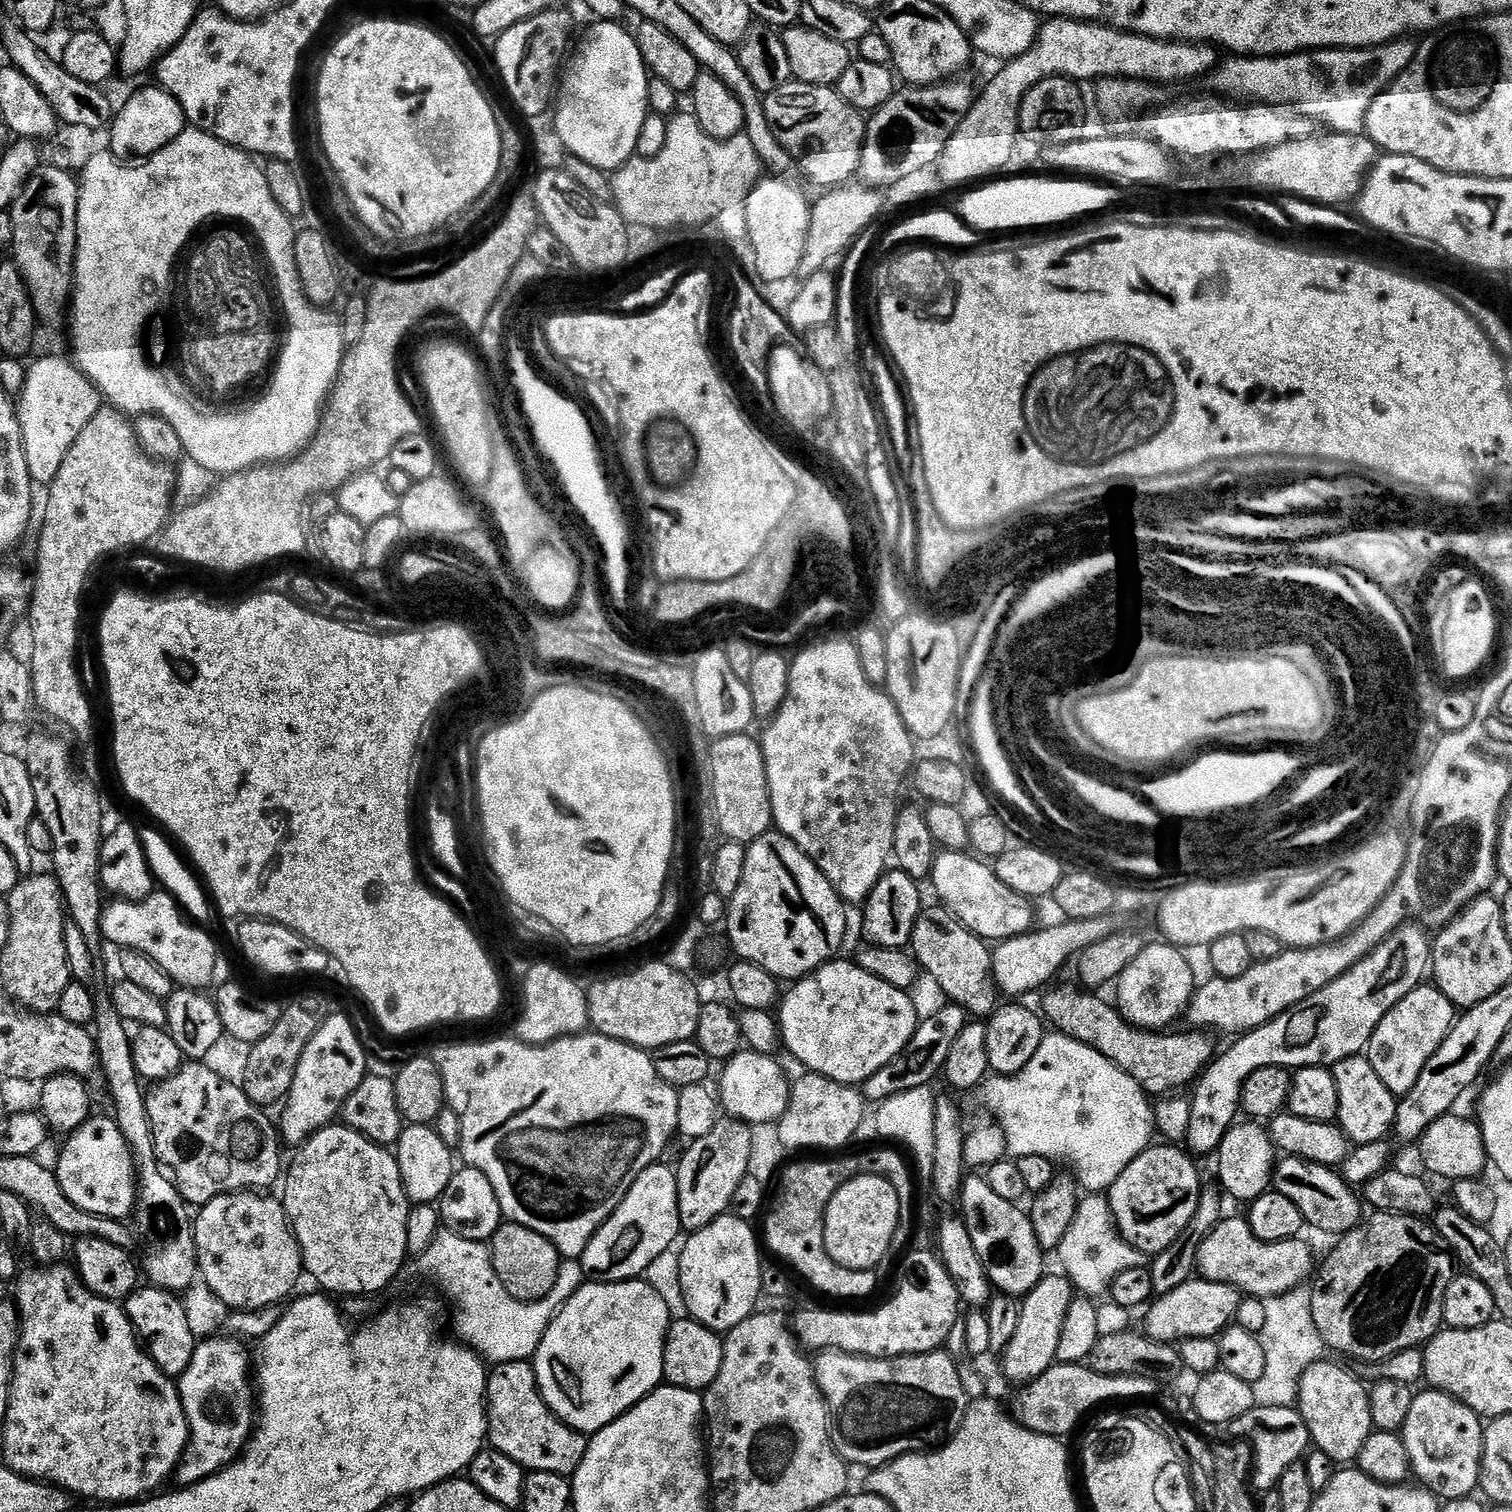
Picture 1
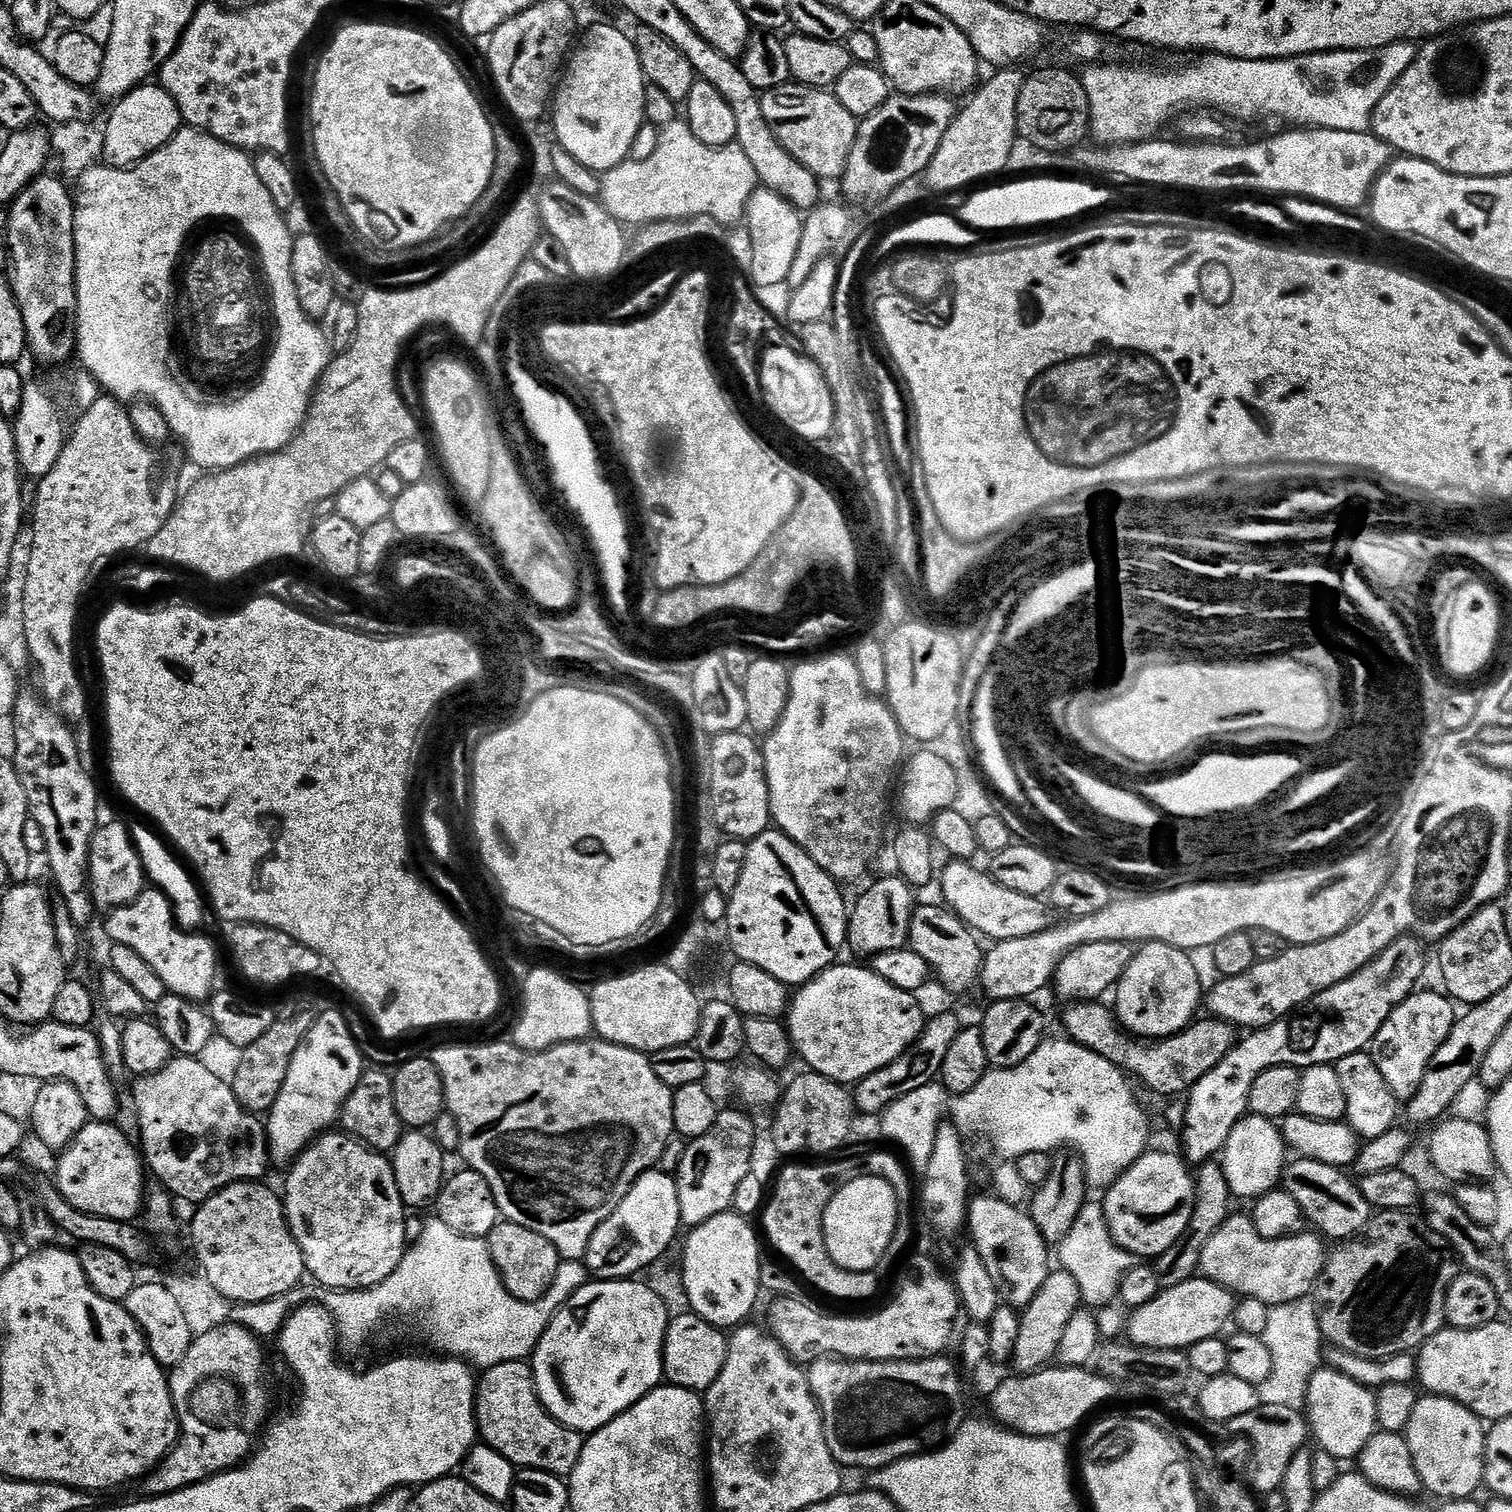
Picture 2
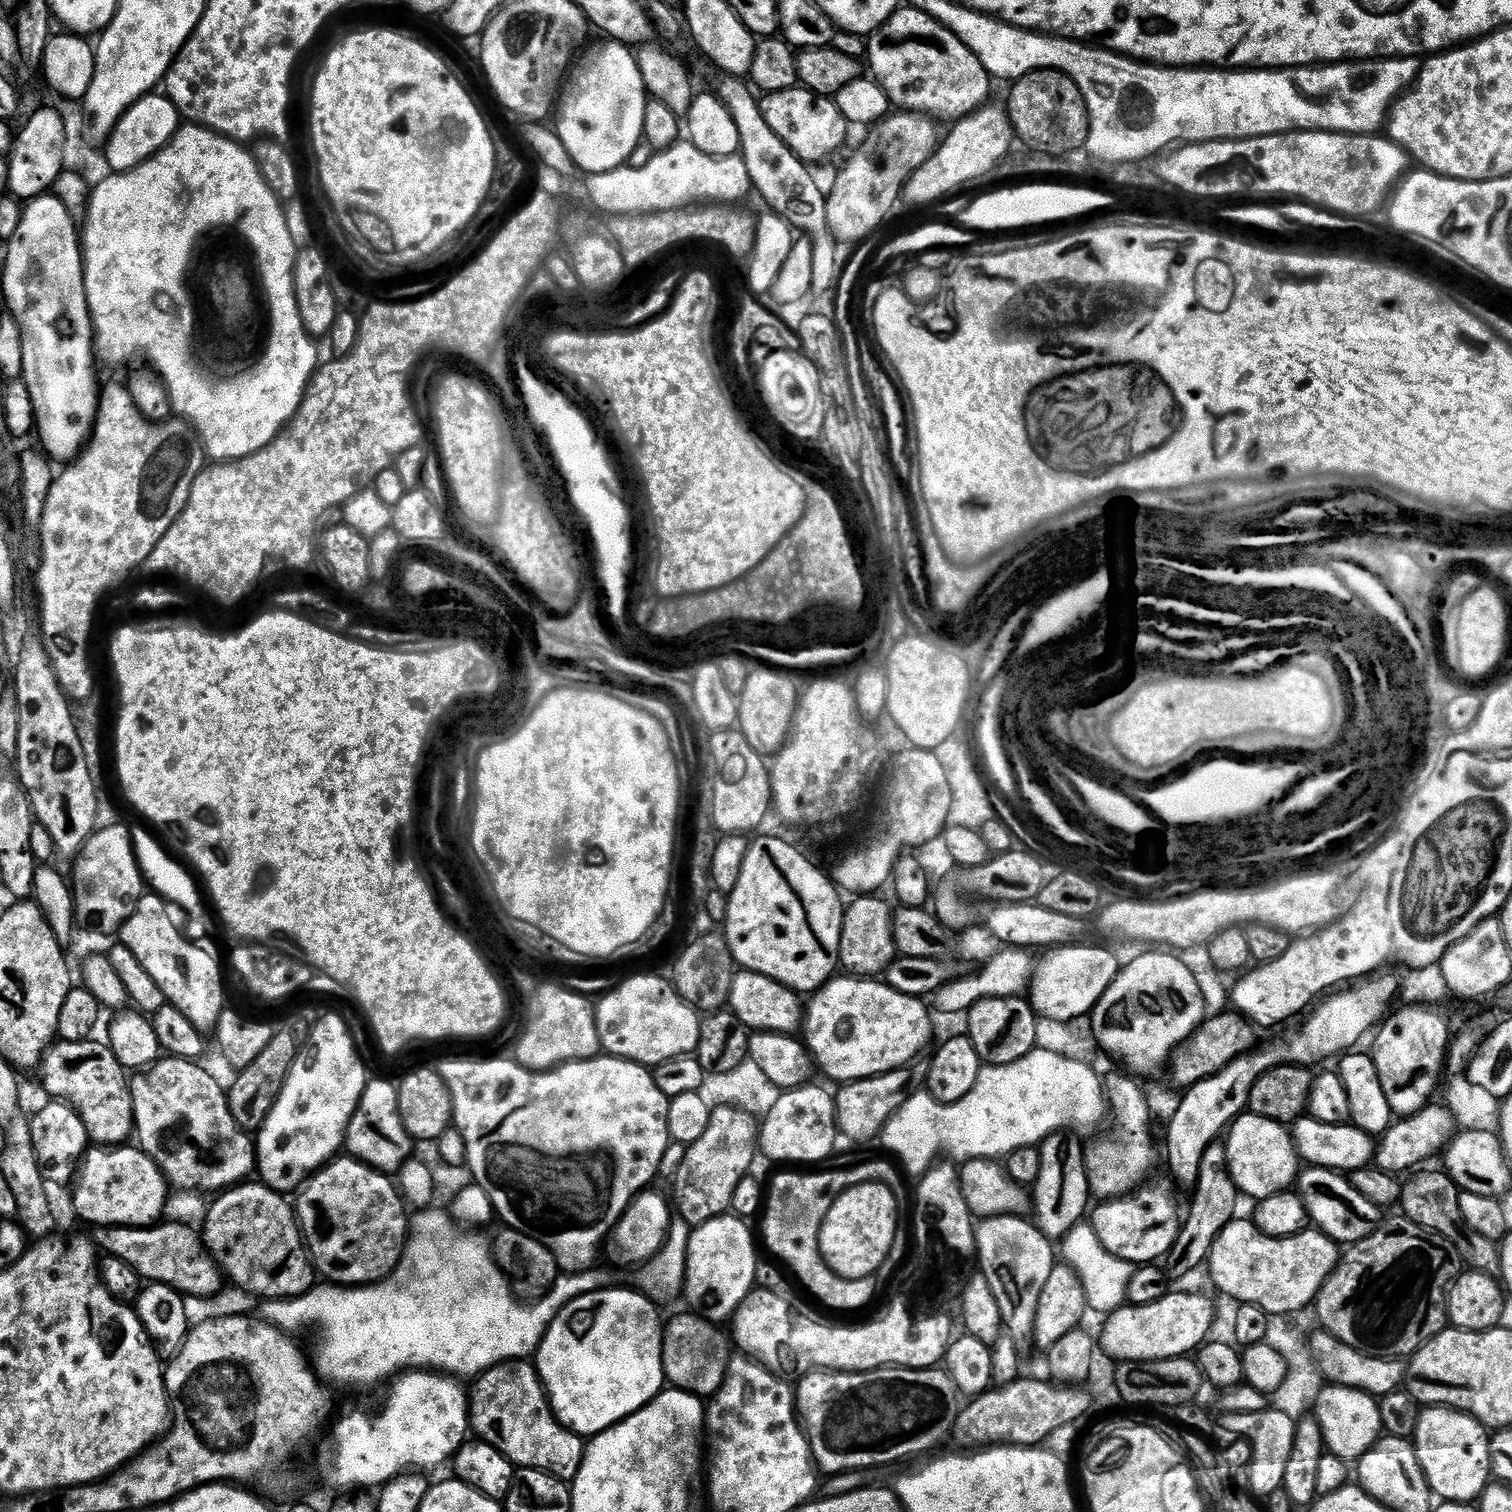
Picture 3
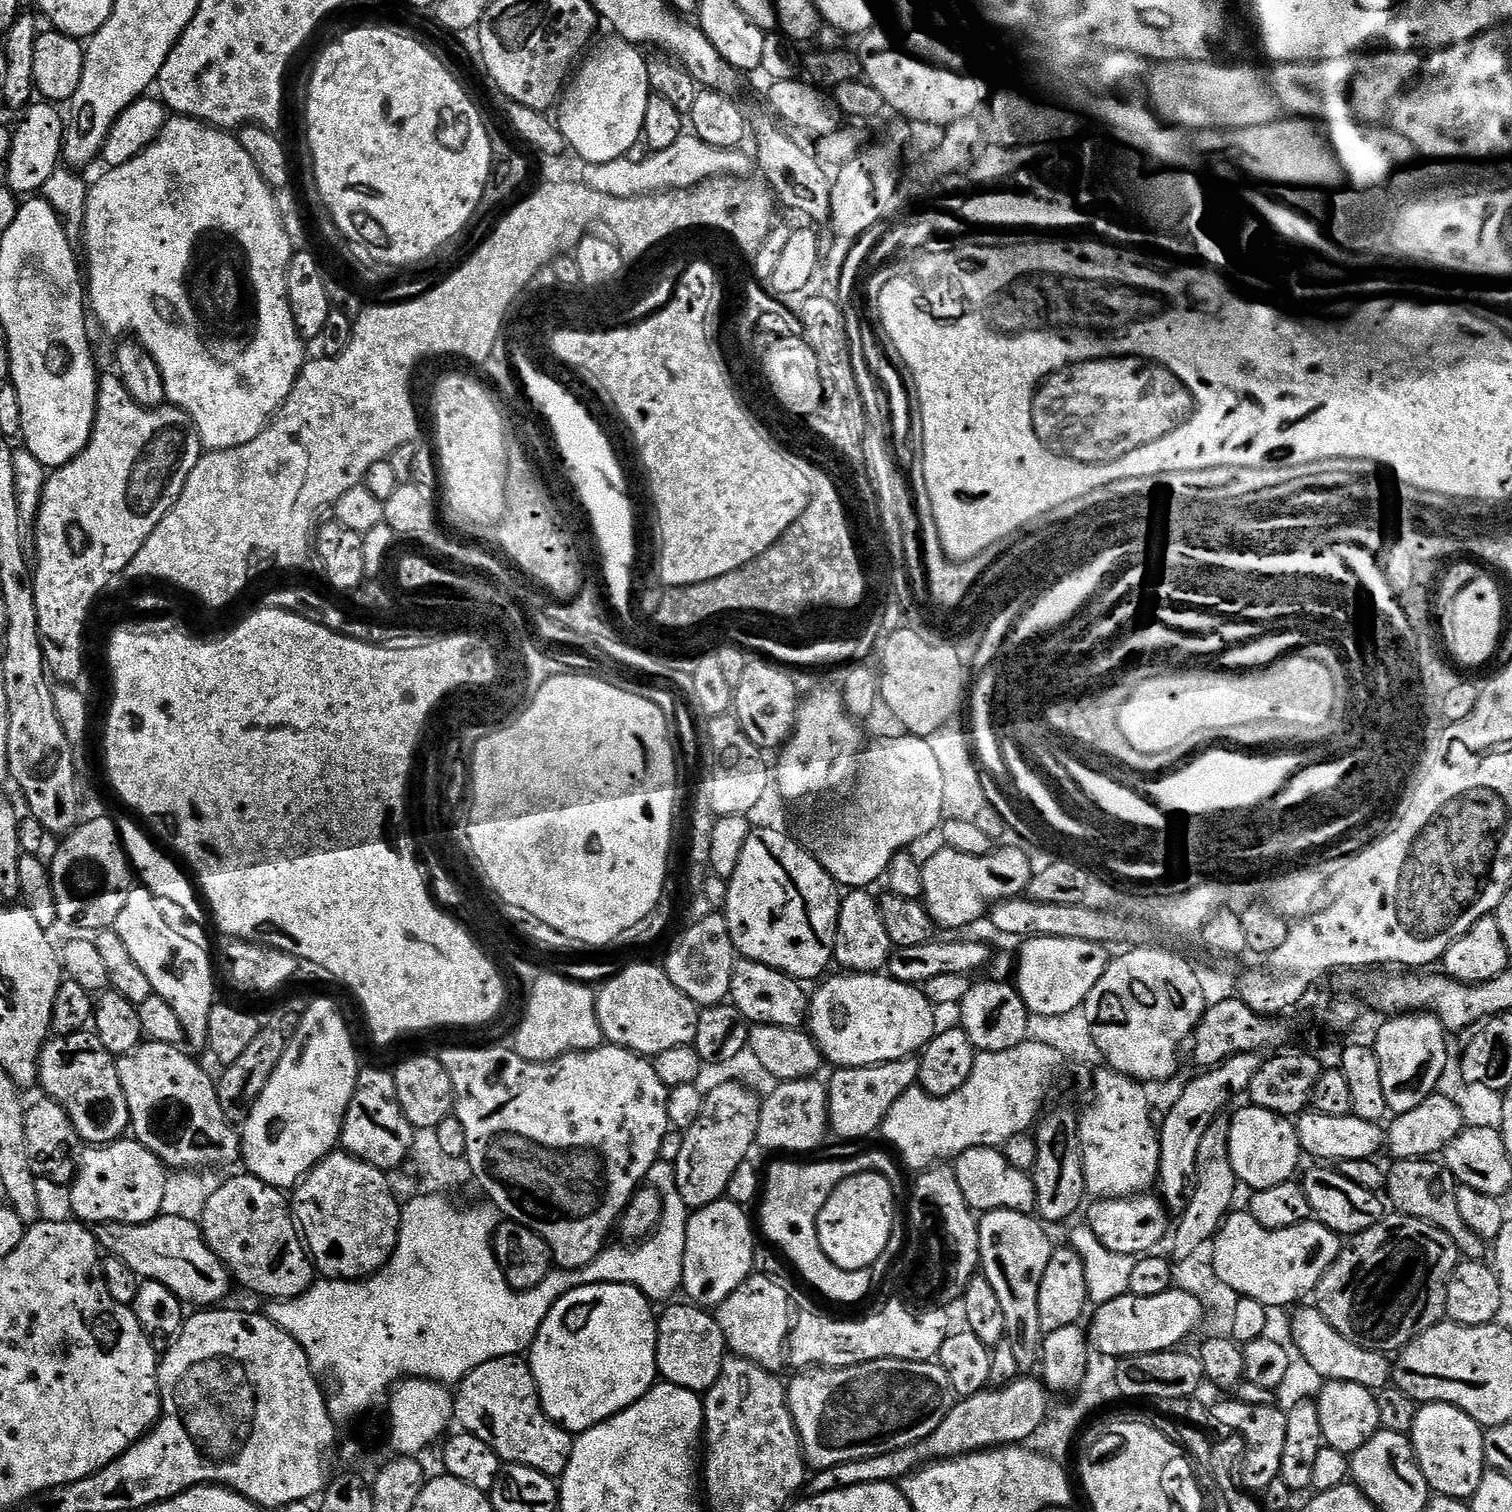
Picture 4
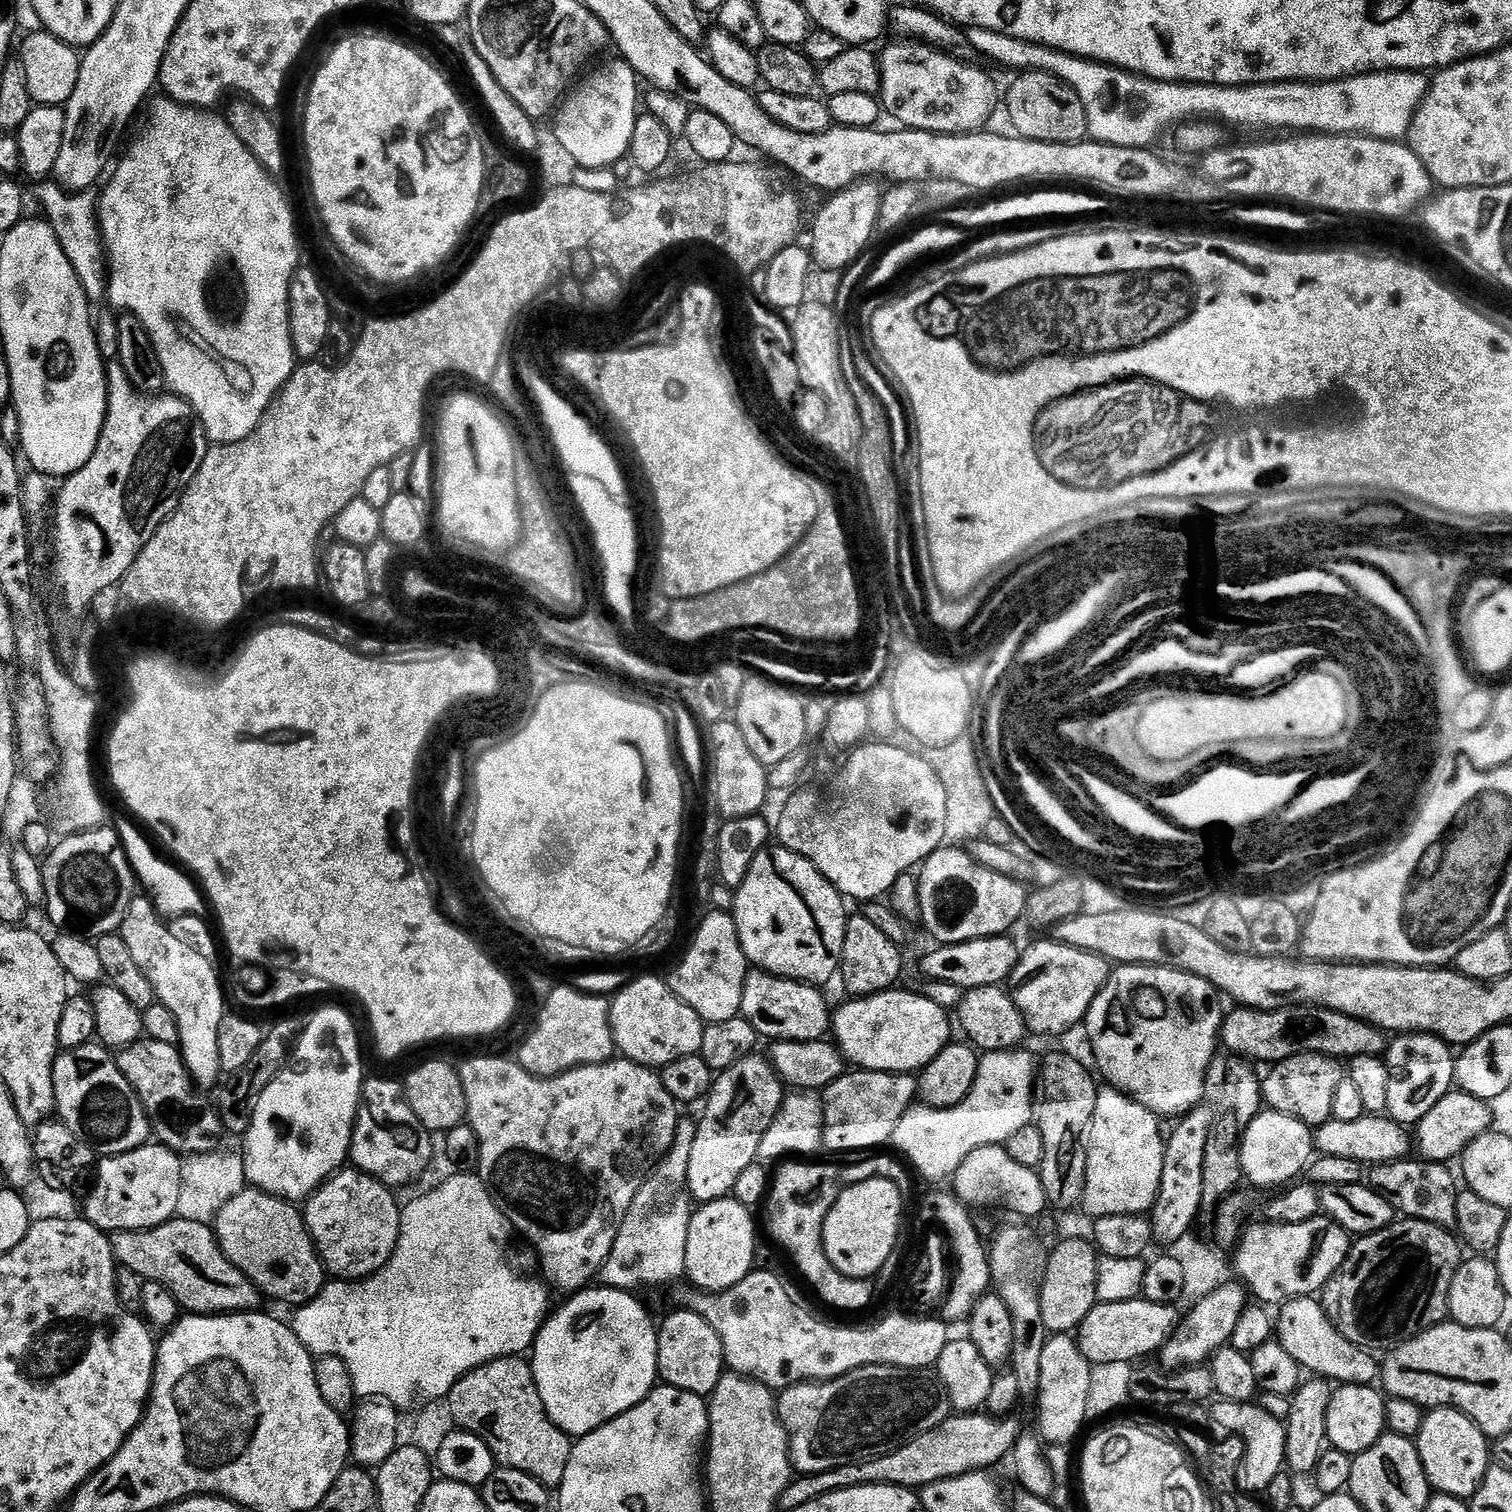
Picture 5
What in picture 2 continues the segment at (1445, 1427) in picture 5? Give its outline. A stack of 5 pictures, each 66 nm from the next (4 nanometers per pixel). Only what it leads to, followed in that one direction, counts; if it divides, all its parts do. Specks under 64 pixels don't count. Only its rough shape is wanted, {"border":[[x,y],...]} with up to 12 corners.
{"border":[[1445,1396],[1416,1401],[1406,1439],[1441,1501],[1481,1491],[1485,1425]]}

